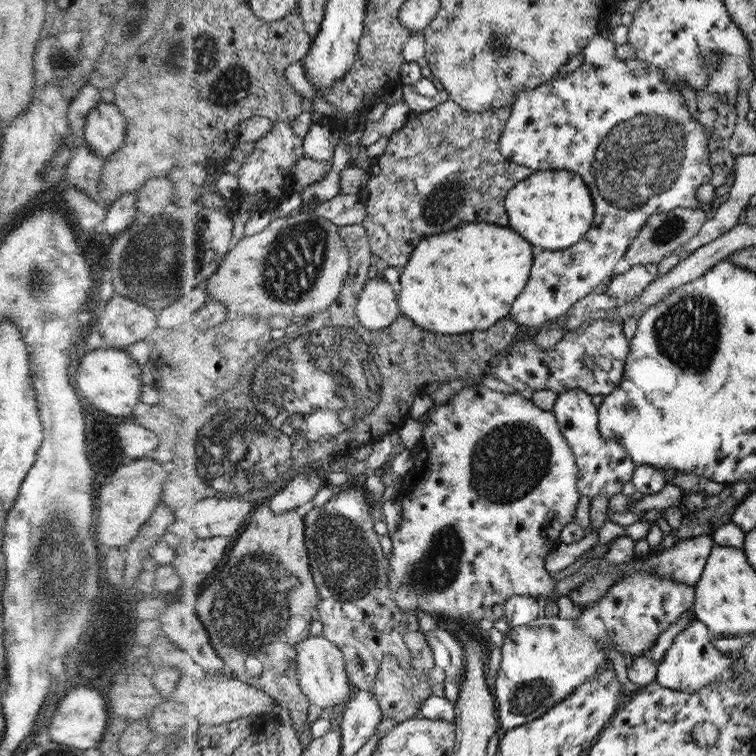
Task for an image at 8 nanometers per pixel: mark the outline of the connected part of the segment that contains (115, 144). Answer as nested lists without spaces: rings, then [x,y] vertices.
[[[99,101],[87,114],[84,140],[104,160],[124,145],[125,134],[124,115],[114,103]]]

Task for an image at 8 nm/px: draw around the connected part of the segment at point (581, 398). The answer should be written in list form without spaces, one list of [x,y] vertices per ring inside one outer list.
[[[580,389],[560,393],[551,411],[555,413],[567,443],[574,450],[579,467],[579,494],[589,496],[592,500],[599,494],[607,494],[612,498],[614,494],[621,492],[626,482],[630,482],[637,464],[629,458],[617,440],[602,438],[599,431],[599,411],[592,403],[591,395]]]

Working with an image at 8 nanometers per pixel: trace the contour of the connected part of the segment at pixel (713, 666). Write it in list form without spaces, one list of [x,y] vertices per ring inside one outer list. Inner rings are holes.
[[[692,621],[673,640],[673,644],[666,650],[662,662],[657,665],[655,682],[664,688],[671,688],[686,692],[694,692],[702,687],[712,684],[725,684],[730,687],[746,687],[744,681],[740,681],[739,674],[731,668],[732,663],[740,659],[740,654],[724,655],[714,647],[710,629],[703,621]]]

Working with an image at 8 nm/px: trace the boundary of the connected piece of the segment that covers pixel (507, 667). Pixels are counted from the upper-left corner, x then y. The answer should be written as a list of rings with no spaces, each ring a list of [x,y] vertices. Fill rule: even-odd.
[[[636,572],[632,576],[624,576],[620,582],[615,582],[598,602],[582,608],[578,619],[546,618],[521,624],[508,630],[504,635],[502,660],[500,669],[494,679],[493,691],[499,704],[499,720],[501,732],[519,727],[539,719],[552,707],[556,706],[568,695],[574,694],[578,687],[591,683],[600,676],[600,672],[614,670],[614,663],[604,655],[602,648],[608,647],[621,652],[627,662],[641,657],[650,644],[656,644],[656,636],[664,632],[670,624],[674,624],[684,613],[692,612],[695,608],[696,589],[693,586],[680,584],[668,578],[660,578],[656,574]]]

